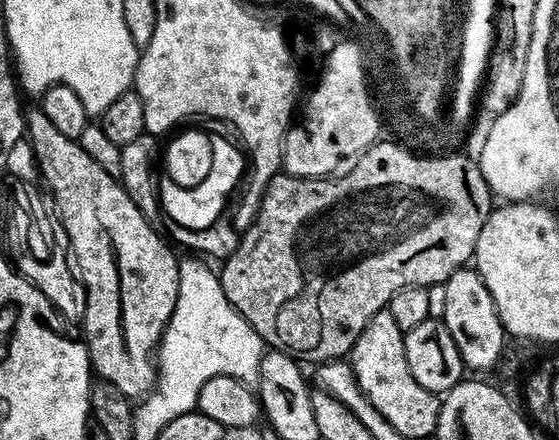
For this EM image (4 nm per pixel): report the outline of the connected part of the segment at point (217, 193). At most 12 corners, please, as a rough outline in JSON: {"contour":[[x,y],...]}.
{"contour":[[211,133],[211,169],[185,184],[163,175],[159,199],[177,225],[208,227],[246,172],[241,147]]}

